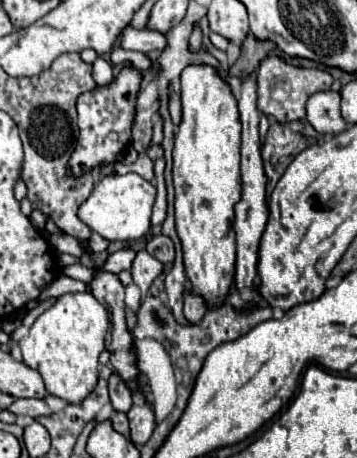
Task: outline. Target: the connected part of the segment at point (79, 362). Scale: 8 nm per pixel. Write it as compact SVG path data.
M89 291L67 293L57 297L57 301L35 319L27 337L19 341L19 349L25 365L41 373L51 395L67 403L79 403L97 383L99 355L105 349L107 327L107 311Z

